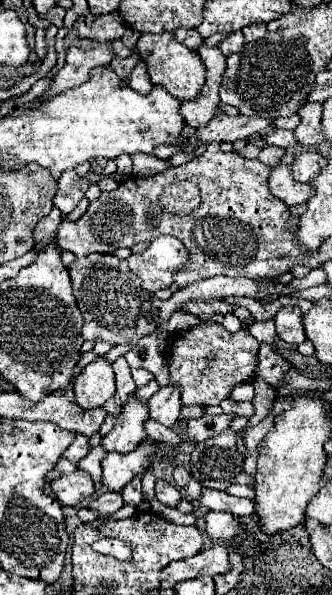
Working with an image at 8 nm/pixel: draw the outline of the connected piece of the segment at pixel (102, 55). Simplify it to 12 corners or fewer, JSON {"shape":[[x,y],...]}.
{"shape":[[79,34],[65,36],[67,60],[53,76],[47,96],[83,84],[91,70],[115,56],[109,44],[89,50],[75,46]]}

